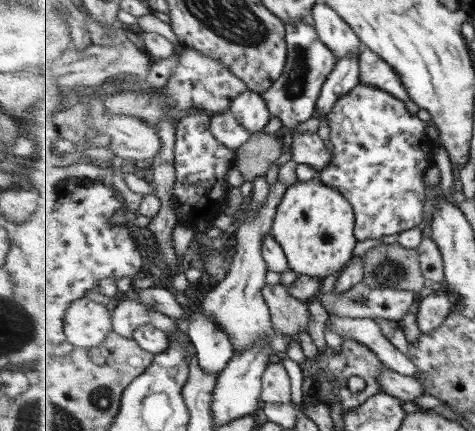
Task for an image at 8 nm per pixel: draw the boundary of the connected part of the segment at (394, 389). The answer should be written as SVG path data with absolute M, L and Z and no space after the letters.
M385 367L379 375L379 384L383 392L401 398L403 401L413 401L421 395L427 394L423 382L415 376L398 374L398 371Z

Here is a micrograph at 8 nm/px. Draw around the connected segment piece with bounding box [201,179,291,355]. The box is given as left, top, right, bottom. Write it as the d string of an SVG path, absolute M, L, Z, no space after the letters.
M277 179L275 185L271 187L269 195L267 195L267 201L256 212L252 212L250 216L240 216L237 219L239 228L236 232L236 254L231 263L231 271L228 272L228 276L222 282L216 283L215 288L208 292L201 304L201 308L207 315L211 315L225 331L229 331L229 337L231 337L236 351L235 354L240 354L246 348L250 348L253 343L257 343L255 340L259 337L269 341L267 345L272 348L272 355L284 353L291 344L291 338L287 335L275 334L271 314L269 314L269 306L267 306L263 295L269 269L262 256L262 247L266 237L272 234L278 206L287 189L287 183Z

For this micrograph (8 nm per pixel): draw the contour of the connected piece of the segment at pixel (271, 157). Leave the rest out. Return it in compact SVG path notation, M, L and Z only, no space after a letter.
M259 131L236 150L236 168L241 172L243 180L253 183L257 177L267 174L269 166L281 158L284 150L277 134Z

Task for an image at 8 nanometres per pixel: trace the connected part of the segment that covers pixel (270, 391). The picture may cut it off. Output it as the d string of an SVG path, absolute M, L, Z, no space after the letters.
M271 363L262 376L262 400L265 403L290 402L291 378L283 364Z

